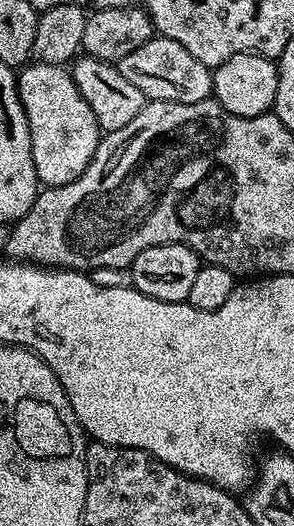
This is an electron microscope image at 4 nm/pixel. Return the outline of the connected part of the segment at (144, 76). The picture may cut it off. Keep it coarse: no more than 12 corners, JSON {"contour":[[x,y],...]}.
{"contour":[[158,34],[118,60],[147,100],[212,99],[215,78]]}

